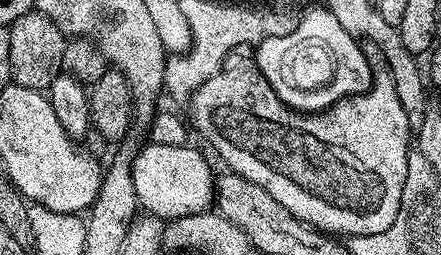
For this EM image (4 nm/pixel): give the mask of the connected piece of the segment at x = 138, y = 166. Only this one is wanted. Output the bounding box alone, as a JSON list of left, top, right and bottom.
[132,142,216,221]

